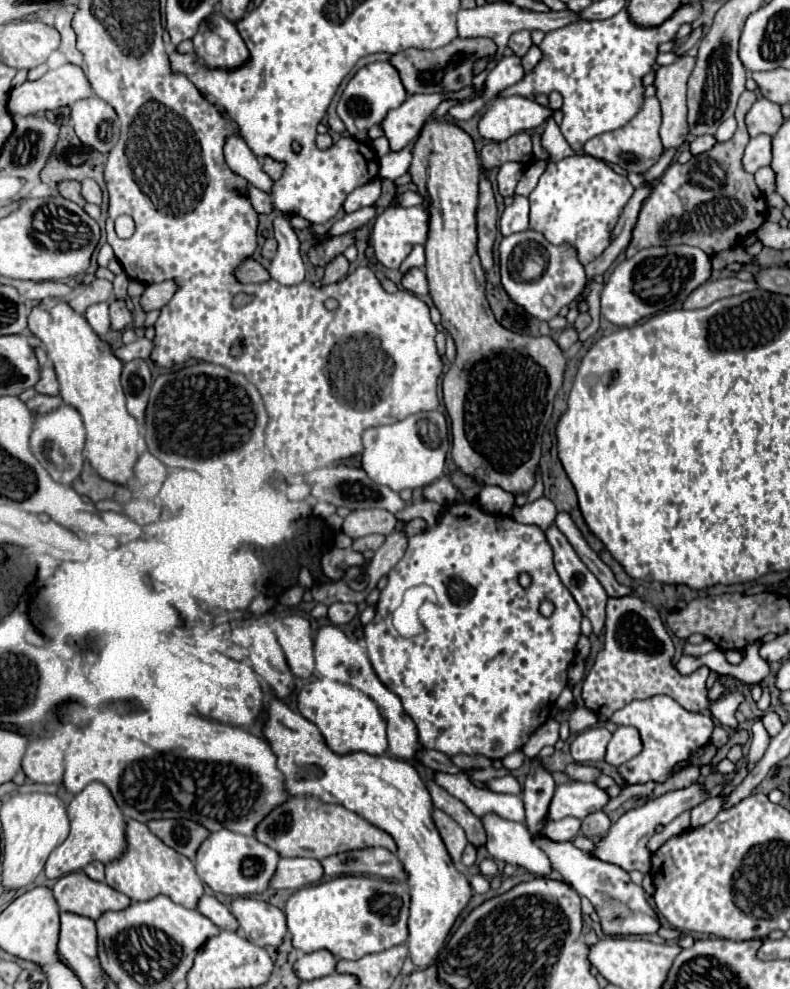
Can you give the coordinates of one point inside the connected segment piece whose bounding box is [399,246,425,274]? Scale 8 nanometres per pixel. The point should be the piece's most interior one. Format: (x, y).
(416, 259)

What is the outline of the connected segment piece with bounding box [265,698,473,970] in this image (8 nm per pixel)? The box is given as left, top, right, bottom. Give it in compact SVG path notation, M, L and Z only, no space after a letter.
M273 698L269 704L265 736L277 756L279 770L285 774L285 786L291 796L315 796L329 804L343 804L393 836L410 890L409 958L421 970L431 966L455 920L471 900L473 888L447 854L431 820L431 796L413 764L389 756L371 756L367 752L335 754L325 744L319 728L299 712L289 710L279 698Z

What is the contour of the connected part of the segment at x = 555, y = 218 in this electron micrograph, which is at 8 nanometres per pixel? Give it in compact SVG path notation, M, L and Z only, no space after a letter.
M575 154L559 162L549 162L535 190L529 194L529 230L543 234L551 244L571 244L577 250L579 262L587 266L609 246L611 232L633 190L631 182L615 174L605 160Z

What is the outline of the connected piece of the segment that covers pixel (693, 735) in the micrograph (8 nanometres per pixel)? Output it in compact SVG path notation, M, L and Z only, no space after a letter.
M653 696L647 700L633 700L625 708L613 712L609 718L615 724L635 726L641 732L643 740L643 752L629 762L619 766L619 774L627 784L639 784L639 782L663 782L671 776L671 768L679 760L687 760L689 754L709 742L713 720L707 714L699 712L687 712L683 706L679 706L671 696Z

